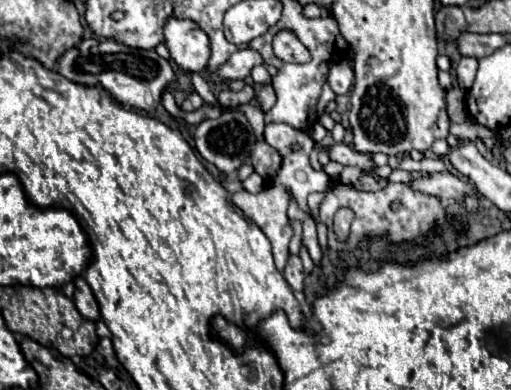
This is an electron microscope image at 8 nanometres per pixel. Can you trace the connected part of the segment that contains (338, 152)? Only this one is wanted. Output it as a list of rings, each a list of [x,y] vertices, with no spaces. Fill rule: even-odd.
[[[336,143],[332,147],[326,147],[328,155],[332,161],[340,163],[340,165],[356,165],[356,167],[362,167],[362,169],[372,169],[372,161],[370,161],[370,155],[364,155],[364,153],[358,153],[356,149],[348,147],[346,143]]]

